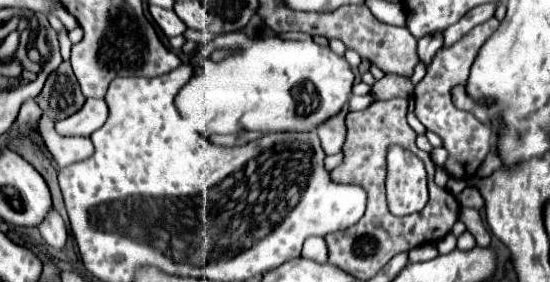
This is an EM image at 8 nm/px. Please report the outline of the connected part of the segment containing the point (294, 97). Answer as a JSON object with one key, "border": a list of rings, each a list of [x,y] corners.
{"border":[[[219,34],[213,42],[205,44],[205,50],[213,52],[217,48],[233,48],[245,46],[237,58],[229,58],[225,62],[209,62],[207,54],[195,54],[191,60],[193,76],[191,80],[177,92],[175,104],[177,112],[183,120],[187,120],[199,134],[239,134],[241,130],[255,130],[261,134],[269,132],[309,132],[319,124],[327,122],[331,116],[339,114],[343,106],[351,98],[351,86],[355,74],[351,72],[347,60],[331,52],[329,46],[319,46],[313,40],[283,40],[277,36],[271,38],[249,38],[247,34]]]}

